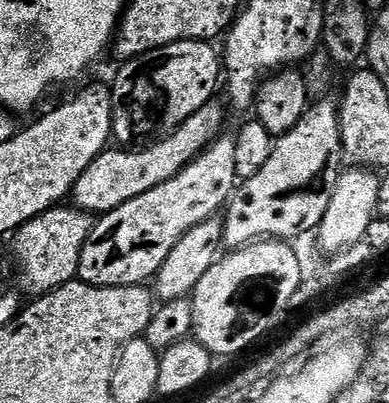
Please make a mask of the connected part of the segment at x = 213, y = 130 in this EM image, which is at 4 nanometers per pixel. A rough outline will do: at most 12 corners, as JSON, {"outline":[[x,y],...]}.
{"outline":[[213,99],[176,133],[108,147],[73,205],[102,215],[161,187],[224,132]]}

